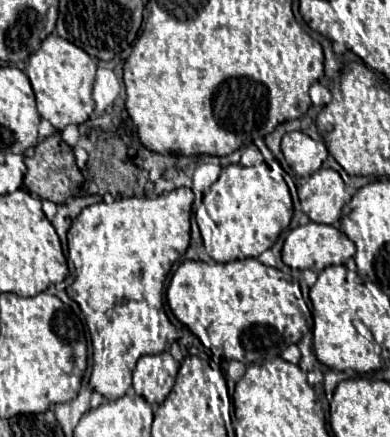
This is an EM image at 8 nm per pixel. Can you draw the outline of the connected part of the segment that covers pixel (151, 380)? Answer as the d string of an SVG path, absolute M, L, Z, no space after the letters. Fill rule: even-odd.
M169 352L145 354L133 370L133 388L149 404L161 404L171 392L179 364Z

